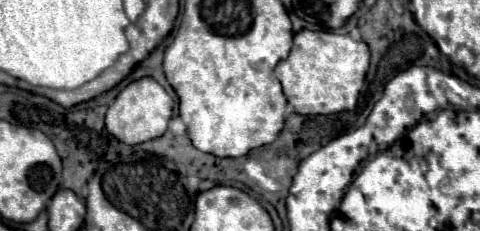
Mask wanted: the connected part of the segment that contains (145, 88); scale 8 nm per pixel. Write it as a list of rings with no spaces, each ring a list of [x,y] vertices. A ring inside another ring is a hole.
[[[140,78],[132,84],[128,84],[114,100],[114,104],[106,112],[106,130],[118,138],[124,144],[140,144],[148,142],[152,138],[160,138],[166,128],[168,120],[172,116],[174,100],[168,96],[168,92],[152,78]]]

